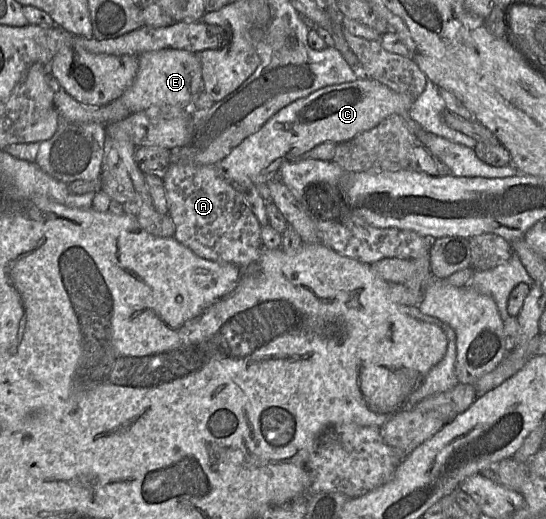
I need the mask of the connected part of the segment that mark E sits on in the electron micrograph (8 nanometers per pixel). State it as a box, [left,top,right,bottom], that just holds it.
[54,49,202,124]

